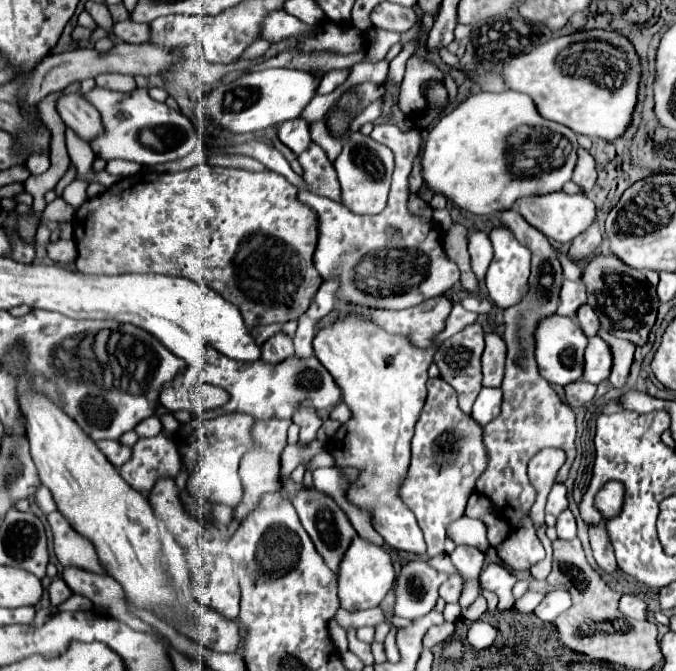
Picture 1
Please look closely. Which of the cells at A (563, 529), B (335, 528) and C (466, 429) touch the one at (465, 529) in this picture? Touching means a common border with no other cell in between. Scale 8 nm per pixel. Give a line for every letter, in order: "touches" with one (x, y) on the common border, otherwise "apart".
A: apart
B: apart
C: touches (451, 522)

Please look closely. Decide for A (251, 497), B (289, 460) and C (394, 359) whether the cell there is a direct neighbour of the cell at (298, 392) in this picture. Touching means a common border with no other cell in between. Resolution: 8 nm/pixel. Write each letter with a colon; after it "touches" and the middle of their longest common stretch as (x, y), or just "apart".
A: touches (274, 418)
B: apart
C: touches (330, 374)

